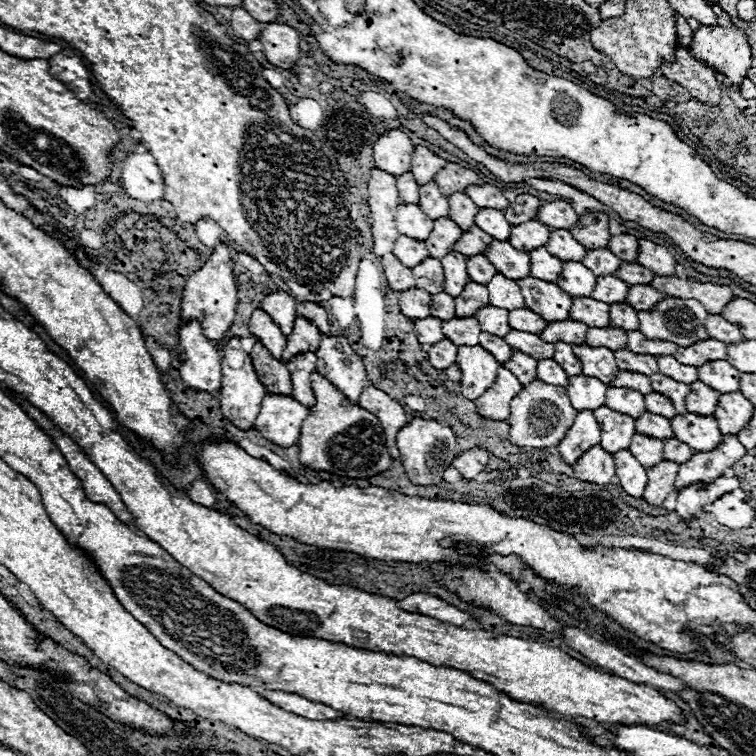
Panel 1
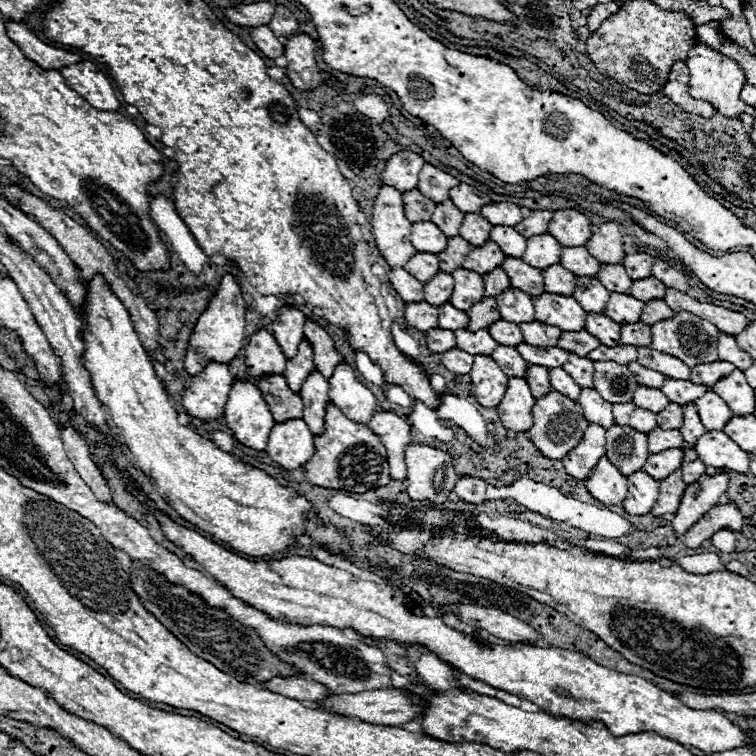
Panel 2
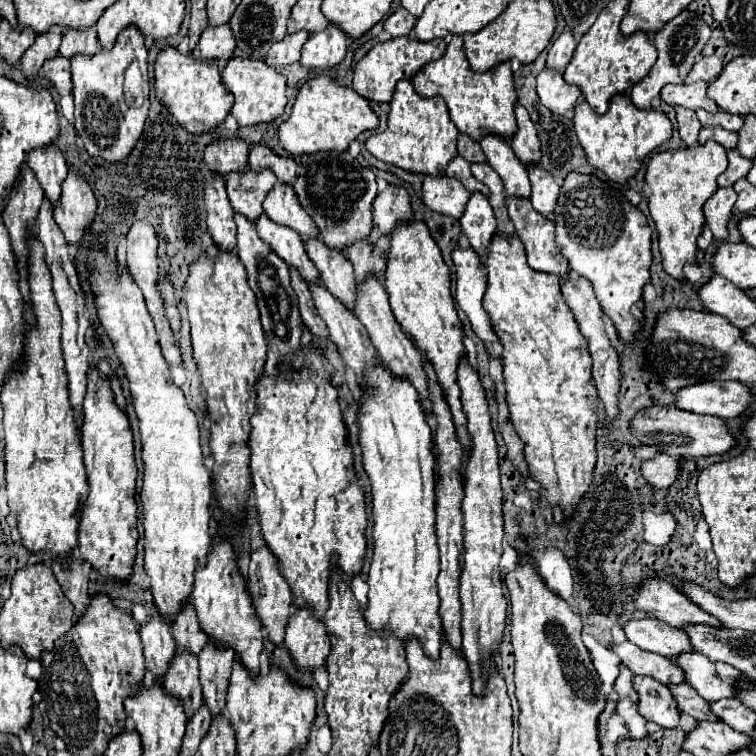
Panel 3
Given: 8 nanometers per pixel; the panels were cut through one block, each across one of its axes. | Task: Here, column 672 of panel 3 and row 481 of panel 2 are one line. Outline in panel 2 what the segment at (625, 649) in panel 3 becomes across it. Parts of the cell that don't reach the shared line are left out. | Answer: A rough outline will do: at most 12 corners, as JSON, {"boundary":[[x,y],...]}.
{"boundary":[[676,470],[660,482],[654,516],[676,514],[686,484]]}

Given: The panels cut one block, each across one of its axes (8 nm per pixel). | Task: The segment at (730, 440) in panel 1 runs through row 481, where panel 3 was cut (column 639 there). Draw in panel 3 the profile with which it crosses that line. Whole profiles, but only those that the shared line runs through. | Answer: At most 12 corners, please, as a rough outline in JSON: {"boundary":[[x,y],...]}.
{"boundary":[[634,676],[640,716],[660,728],[678,726],[670,690],[650,676]]}

